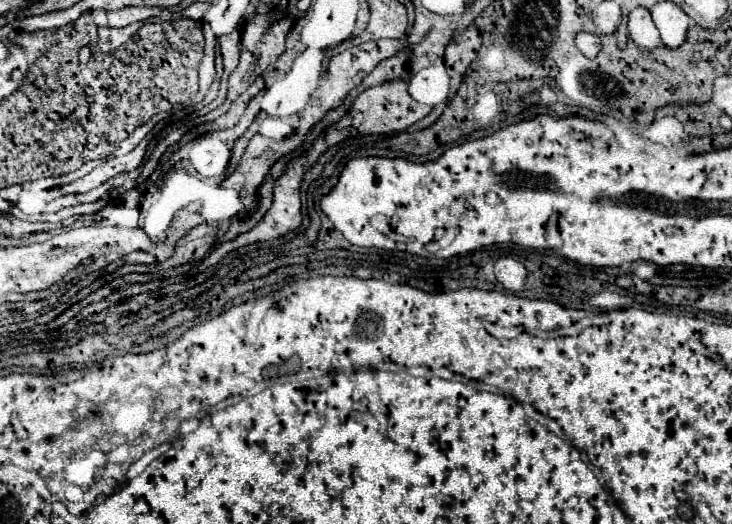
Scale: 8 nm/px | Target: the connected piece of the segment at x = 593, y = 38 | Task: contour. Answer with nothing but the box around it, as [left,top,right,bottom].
[576,32,600,58]

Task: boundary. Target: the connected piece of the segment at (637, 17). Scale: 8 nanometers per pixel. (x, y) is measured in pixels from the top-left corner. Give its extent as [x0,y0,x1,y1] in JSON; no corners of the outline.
[628,8,662,50]

